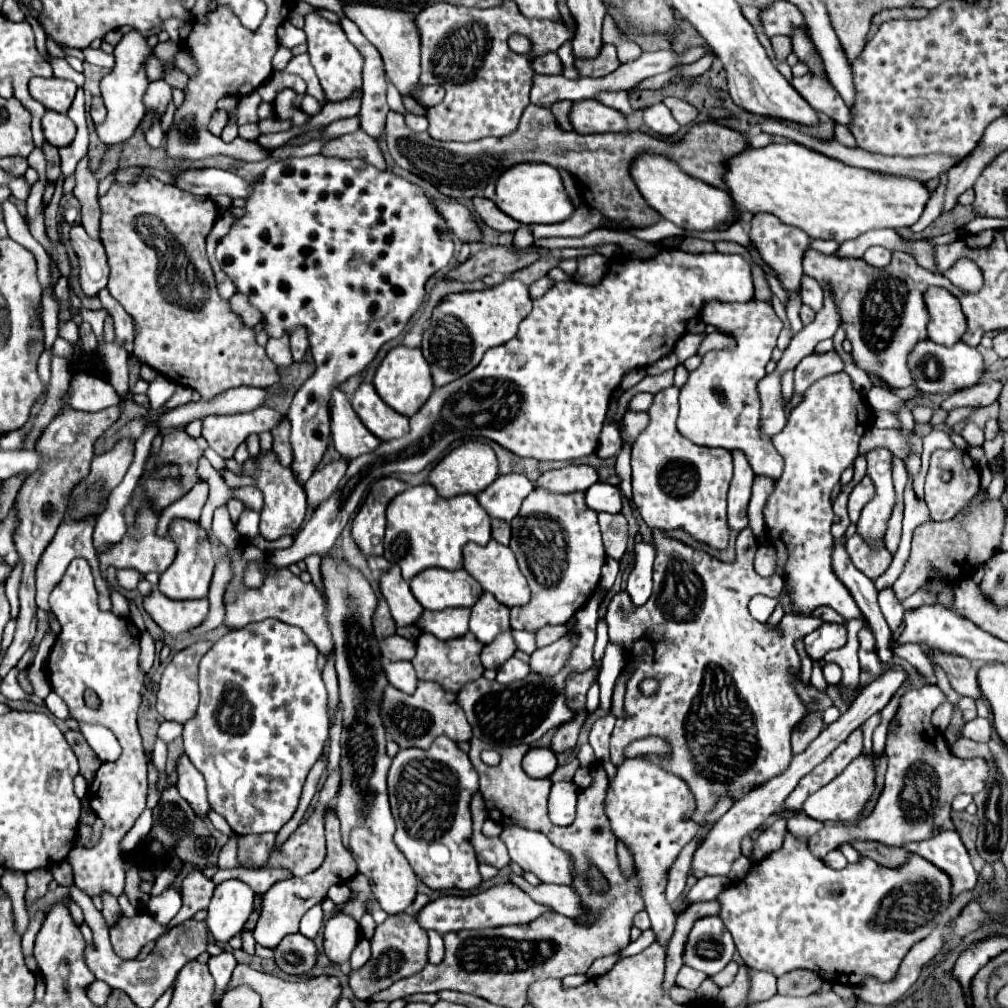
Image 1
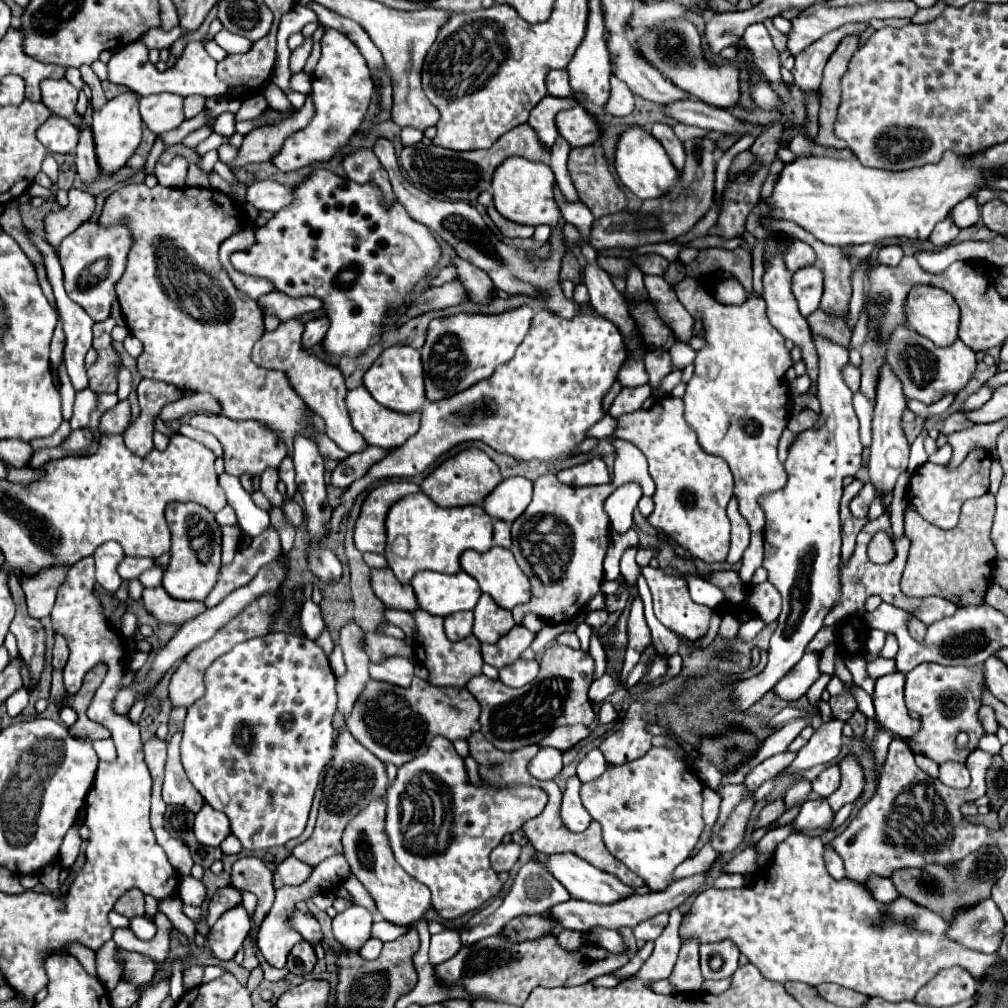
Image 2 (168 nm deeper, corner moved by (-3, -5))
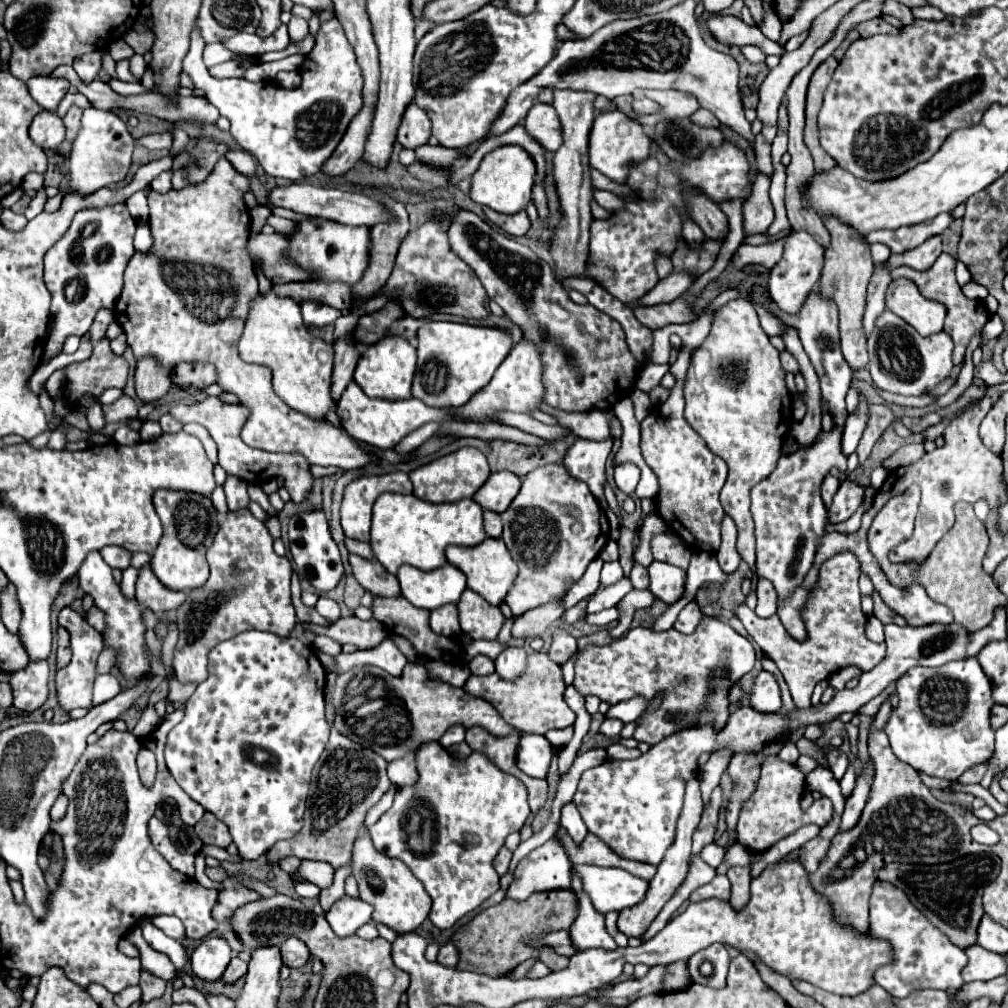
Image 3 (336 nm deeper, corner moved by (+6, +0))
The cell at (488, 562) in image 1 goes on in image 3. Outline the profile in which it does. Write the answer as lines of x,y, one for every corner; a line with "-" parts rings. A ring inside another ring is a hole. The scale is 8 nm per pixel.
486,538
482,544
474,548
464,548
464,546
448,546
446,548
446,558
450,564
460,568
466,578
468,578
468,588
478,592
486,602
492,606
498,606
504,602
510,586
514,584
514,578
518,574
518,564
512,560
506,544
500,538

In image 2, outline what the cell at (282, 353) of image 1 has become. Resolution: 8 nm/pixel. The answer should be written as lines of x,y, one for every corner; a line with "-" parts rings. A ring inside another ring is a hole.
289,319
289,321
281,323
275,331
265,333
255,343
253,361
265,369
283,369
289,377
291,387
299,393
299,397
305,401
305,405
323,417
327,437
331,437
345,453
351,455
351,453
359,453
359,451
367,449
367,441
351,427
351,417
347,415
347,405
345,405
347,387
345,387
345,379
343,379
341,371
335,365
327,365
321,359
309,357
301,349
301,333
303,333
303,325
297,319

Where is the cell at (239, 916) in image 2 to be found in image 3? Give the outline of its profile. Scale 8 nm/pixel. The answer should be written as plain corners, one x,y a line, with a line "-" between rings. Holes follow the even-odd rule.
208,938
204,940
190,956
192,974
204,982
220,980
226,966
230,964
234,952
222,938

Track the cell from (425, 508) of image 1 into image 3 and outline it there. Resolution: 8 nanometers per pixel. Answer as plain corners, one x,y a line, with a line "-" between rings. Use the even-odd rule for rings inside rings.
384,492
374,502
374,516
372,516
372,550
374,556
382,562
382,566
396,574
402,564
412,564
420,570
434,570
446,564
444,548
450,544
462,544
462,546
476,546
486,538
484,526
482,526
482,508
474,500
458,500
454,504
430,504
424,500
418,500
414,494
392,494

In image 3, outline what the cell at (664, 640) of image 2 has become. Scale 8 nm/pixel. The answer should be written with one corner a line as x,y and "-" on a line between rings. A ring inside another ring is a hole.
630,462
614,466
614,482
624,494
632,494
638,480
640,480
640,468
638,466
634,466

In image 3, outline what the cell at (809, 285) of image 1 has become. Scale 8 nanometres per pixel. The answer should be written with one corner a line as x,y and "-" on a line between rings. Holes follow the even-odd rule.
802,230
788,234
786,242
784,242
782,258
770,270
770,278
768,278
770,300
774,300
776,306
788,314
798,312
798,308
802,306
806,296
814,290
814,286
820,278
822,266
824,266
824,246
820,242
816,242
810,234
806,234

